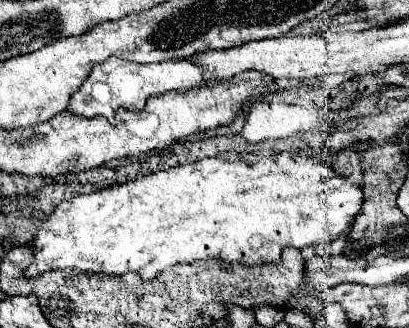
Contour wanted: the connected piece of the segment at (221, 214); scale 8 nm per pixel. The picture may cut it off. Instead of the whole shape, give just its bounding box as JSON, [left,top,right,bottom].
[24,153,364,279]

